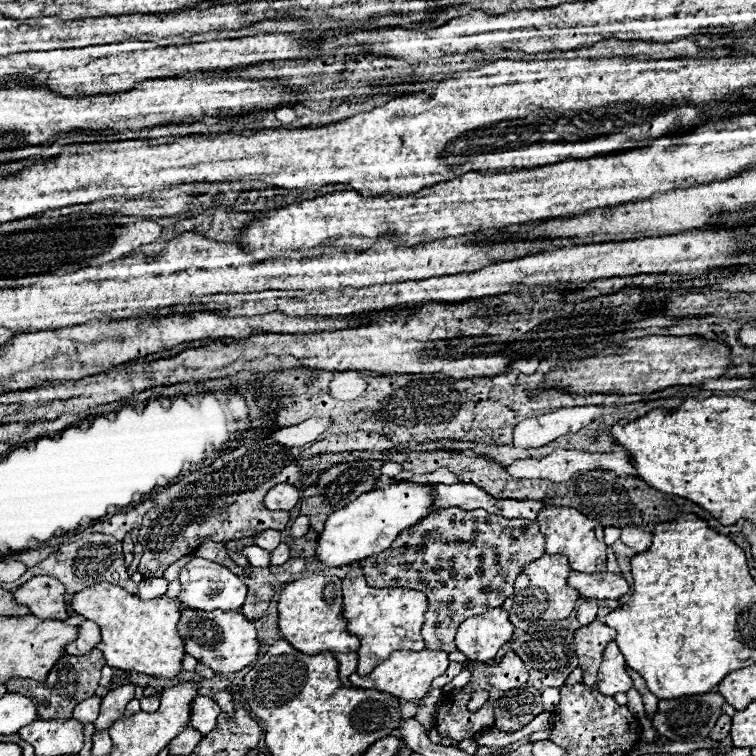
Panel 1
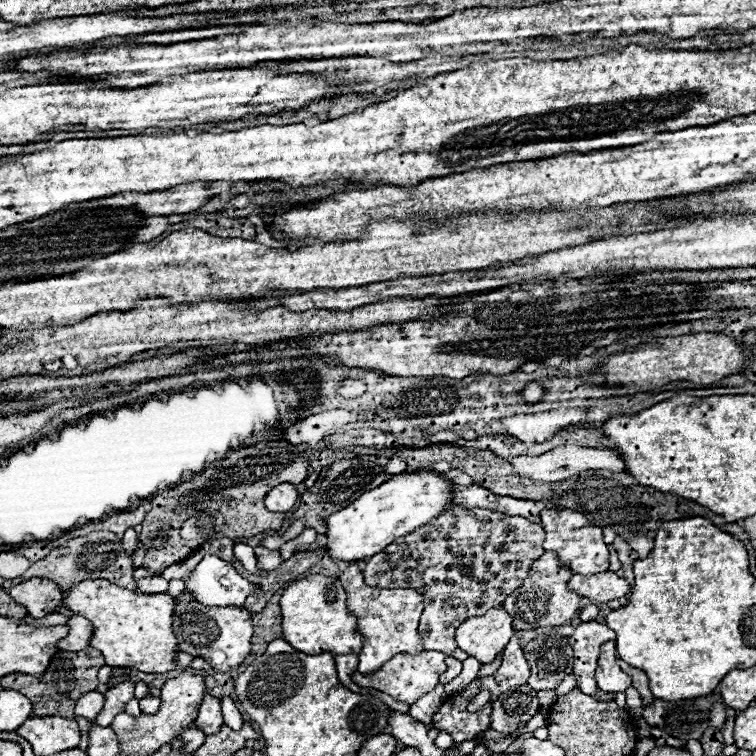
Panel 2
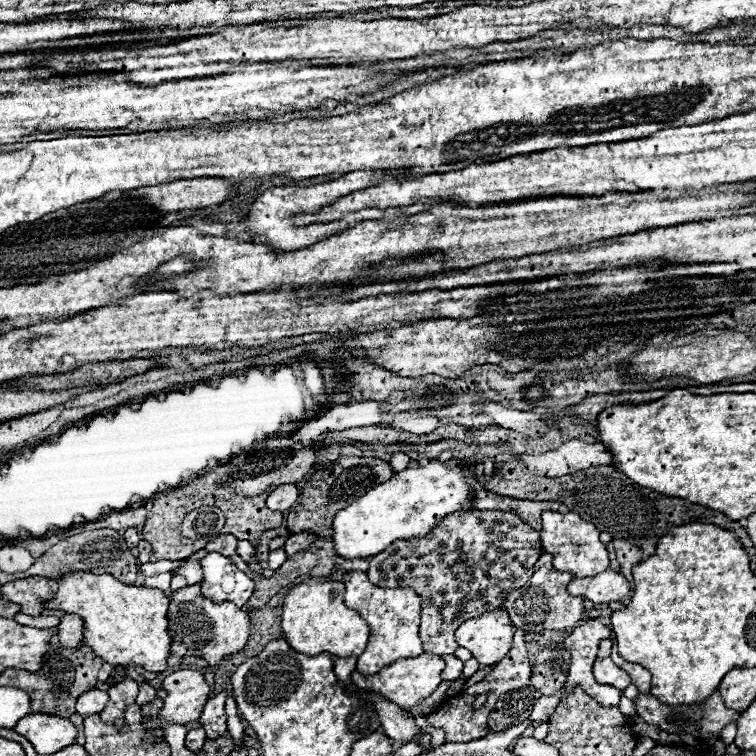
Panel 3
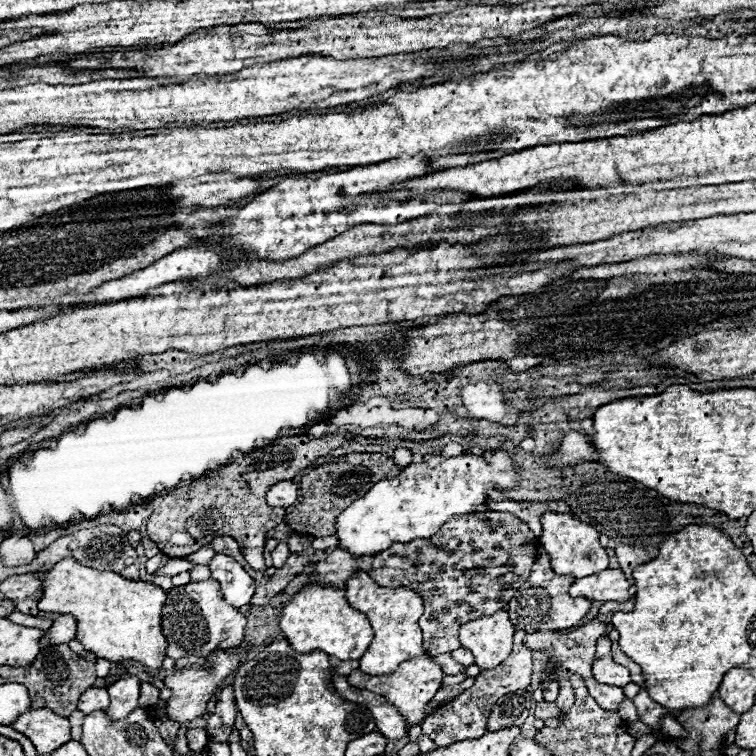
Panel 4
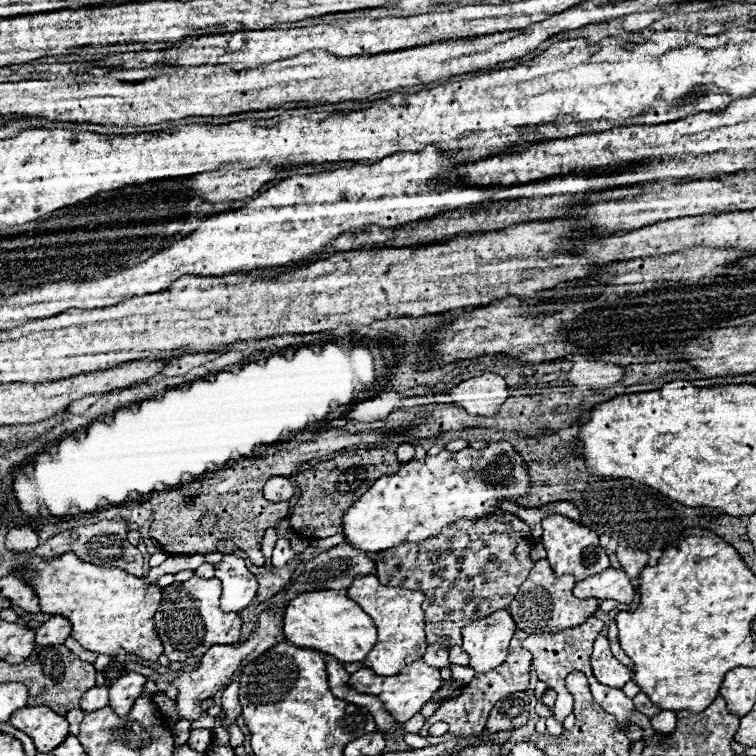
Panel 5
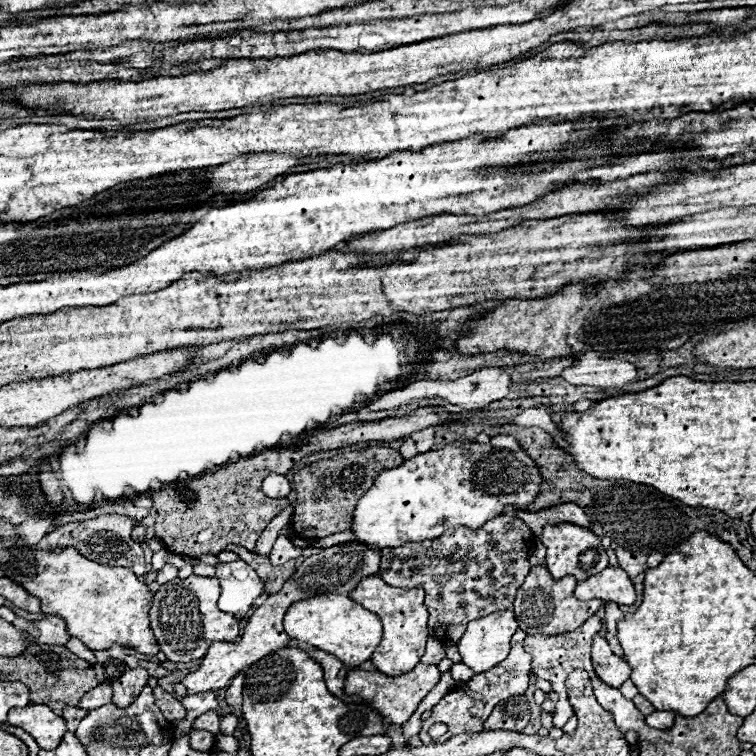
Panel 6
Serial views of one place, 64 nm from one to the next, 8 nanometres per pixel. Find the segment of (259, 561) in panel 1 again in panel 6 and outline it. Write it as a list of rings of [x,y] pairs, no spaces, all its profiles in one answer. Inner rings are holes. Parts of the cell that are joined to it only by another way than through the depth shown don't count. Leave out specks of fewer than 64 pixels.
[[[278,536],[278,540],[274,542],[274,548],[270,552],[270,562],[272,566],[282,566],[292,558],[300,558],[302,550],[294,548],[294,544],[290,542],[288,536]]]

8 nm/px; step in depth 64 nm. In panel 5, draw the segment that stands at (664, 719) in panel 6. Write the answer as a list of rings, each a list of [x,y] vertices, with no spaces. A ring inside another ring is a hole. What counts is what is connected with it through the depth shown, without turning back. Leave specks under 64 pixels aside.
[[[662,710],[658,716],[654,716],[652,720],[652,728],[660,734],[670,734],[676,730],[676,714],[674,712],[666,712]]]

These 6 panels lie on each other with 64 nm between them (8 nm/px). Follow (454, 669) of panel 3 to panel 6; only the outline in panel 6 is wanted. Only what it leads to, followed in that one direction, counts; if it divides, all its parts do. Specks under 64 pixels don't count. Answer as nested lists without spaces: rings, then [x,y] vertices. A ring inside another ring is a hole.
[[[430,638],[430,640],[428,640],[428,644],[426,644],[426,654],[422,656],[422,660],[420,660],[420,662],[426,662],[426,664],[440,664],[444,658],[446,658],[444,644],[440,644],[438,640]]]

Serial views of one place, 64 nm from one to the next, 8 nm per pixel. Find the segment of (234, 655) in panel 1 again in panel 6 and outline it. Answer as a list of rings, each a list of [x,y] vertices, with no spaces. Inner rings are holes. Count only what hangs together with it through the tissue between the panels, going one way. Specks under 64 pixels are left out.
[[[188,576],[174,578],[154,594],[150,608],[152,630],[158,638],[160,650],[166,654],[170,662],[190,662],[202,658],[212,642],[232,642],[240,634],[240,624],[236,616],[224,614],[218,610],[220,582],[216,578],[206,576]]]

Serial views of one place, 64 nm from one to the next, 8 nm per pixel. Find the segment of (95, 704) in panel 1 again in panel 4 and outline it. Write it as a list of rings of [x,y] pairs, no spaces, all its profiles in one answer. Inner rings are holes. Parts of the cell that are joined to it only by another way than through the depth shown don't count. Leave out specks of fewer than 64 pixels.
[[[90,688],[80,696],[78,710],[84,714],[92,714],[96,710],[106,710],[108,708],[108,692],[106,688]]]

